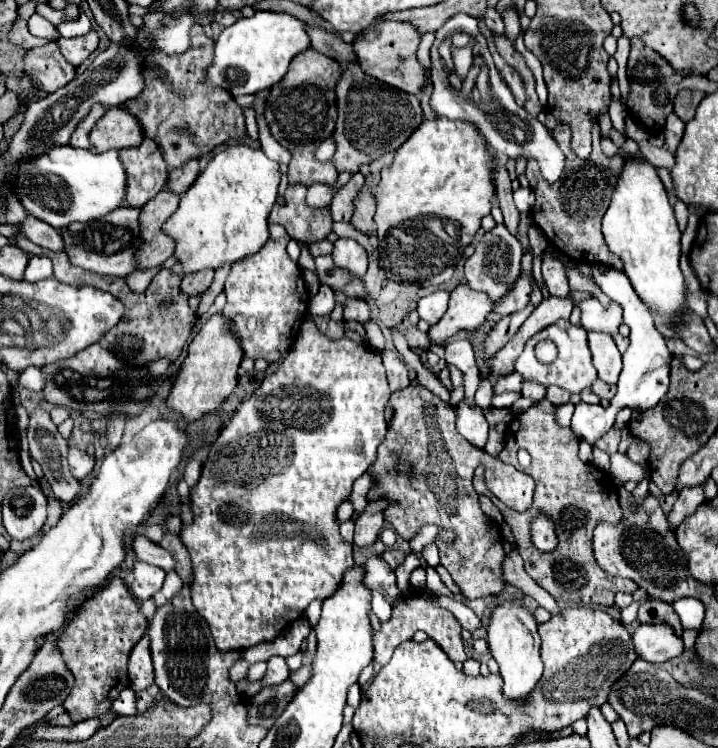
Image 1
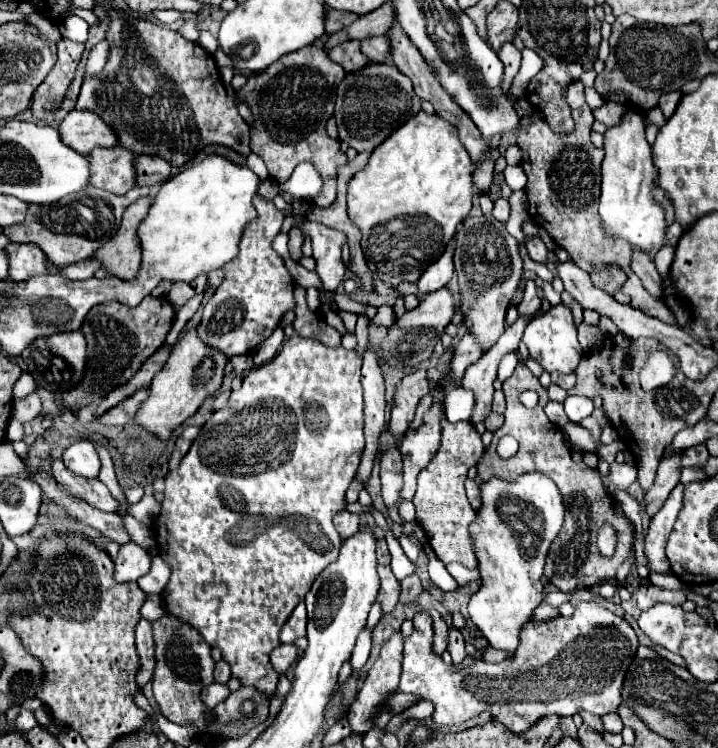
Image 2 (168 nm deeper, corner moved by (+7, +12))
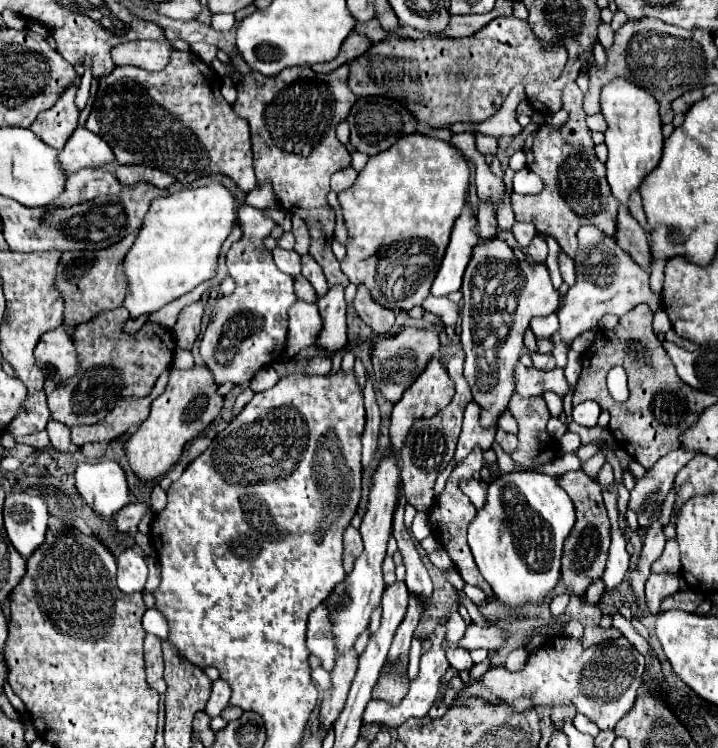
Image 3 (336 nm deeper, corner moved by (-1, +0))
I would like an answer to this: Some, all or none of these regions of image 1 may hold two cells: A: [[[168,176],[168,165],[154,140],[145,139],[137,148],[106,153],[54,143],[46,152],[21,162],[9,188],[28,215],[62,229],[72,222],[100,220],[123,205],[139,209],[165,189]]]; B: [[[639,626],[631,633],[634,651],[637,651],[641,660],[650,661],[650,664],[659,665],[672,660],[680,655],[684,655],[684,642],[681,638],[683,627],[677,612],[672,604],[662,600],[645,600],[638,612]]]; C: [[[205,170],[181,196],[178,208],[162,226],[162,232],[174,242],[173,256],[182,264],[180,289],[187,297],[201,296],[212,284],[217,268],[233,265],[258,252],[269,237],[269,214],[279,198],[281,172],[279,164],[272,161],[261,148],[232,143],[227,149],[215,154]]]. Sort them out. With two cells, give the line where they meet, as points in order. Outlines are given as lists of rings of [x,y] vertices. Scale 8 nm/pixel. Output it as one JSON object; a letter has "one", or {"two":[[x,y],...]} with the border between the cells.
{"A":{"two":[[118,151],[118,159],[125,172],[124,204]]},"B":{"two":[[640,623],[664,621],[680,636]]},"C":{"two":[[215,270],[205,268],[183,275]]}}

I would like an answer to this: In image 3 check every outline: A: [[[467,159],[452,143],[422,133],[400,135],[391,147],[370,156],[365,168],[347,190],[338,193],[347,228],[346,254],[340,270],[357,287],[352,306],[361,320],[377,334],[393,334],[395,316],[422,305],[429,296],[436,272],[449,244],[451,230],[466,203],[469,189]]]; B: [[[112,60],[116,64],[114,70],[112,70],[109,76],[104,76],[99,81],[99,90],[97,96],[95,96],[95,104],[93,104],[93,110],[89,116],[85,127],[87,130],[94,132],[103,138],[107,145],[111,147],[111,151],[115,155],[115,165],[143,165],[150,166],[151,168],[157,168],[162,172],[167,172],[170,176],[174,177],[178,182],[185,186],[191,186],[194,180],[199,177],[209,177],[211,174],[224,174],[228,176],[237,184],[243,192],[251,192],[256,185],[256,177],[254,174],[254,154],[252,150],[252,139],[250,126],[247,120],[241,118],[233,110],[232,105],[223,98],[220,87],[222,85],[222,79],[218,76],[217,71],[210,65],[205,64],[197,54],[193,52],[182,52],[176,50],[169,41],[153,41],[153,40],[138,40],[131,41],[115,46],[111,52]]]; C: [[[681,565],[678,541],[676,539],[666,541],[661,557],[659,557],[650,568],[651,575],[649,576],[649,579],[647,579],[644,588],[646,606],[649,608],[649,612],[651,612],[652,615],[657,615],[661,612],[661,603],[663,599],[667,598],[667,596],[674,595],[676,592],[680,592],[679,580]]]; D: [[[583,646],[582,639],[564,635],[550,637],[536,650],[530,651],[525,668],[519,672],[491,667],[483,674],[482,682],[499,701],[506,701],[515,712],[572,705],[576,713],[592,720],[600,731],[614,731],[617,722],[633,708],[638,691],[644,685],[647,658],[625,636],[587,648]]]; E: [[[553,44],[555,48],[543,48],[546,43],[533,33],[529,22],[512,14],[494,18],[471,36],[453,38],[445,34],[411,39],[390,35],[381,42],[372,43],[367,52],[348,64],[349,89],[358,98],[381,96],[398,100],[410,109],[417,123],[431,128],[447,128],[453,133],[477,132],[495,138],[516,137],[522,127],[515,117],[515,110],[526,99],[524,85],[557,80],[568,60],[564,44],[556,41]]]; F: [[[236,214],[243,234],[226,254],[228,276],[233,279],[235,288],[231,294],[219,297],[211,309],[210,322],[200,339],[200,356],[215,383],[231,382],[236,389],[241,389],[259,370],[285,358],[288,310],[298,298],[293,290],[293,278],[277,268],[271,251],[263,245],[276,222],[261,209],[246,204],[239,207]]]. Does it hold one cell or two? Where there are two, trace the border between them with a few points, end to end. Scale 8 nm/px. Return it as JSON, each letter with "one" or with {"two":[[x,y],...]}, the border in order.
{"A":{"two":[[358,287],[362,285],[376,303],[397,312]]},"B":{"two":[[176,50],[170,55],[169,61],[165,66],[156,71],[128,64],[116,67]]},"C":{"two":[[651,574],[672,573],[679,575]]},"D":"one","E":{"two":[[523,85],[516,84],[491,117],[474,124],[470,121],[460,121],[447,128]]},"F":"one"}

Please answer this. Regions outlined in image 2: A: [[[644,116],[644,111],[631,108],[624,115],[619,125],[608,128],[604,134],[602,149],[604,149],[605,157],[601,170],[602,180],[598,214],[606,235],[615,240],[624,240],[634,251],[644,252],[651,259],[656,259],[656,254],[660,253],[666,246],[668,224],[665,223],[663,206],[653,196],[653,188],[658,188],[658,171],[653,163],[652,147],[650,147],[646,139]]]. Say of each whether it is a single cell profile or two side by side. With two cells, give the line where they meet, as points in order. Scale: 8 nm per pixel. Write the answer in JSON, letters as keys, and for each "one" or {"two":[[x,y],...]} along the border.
{"A":"one"}

